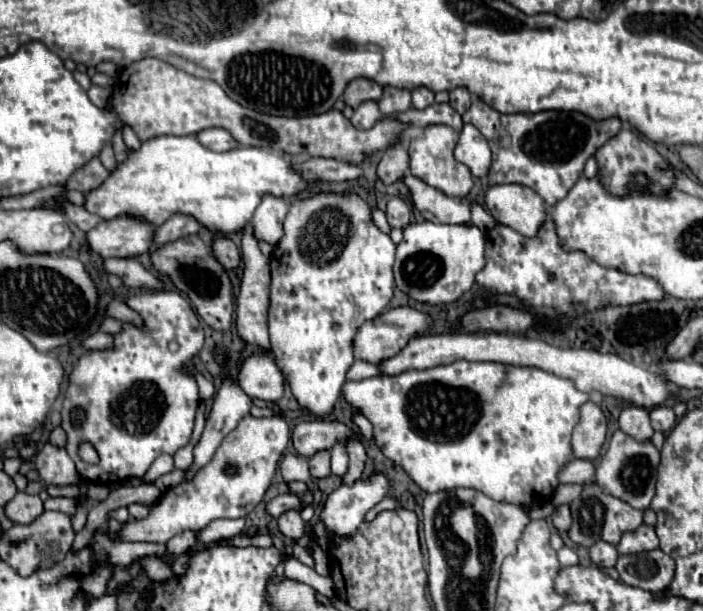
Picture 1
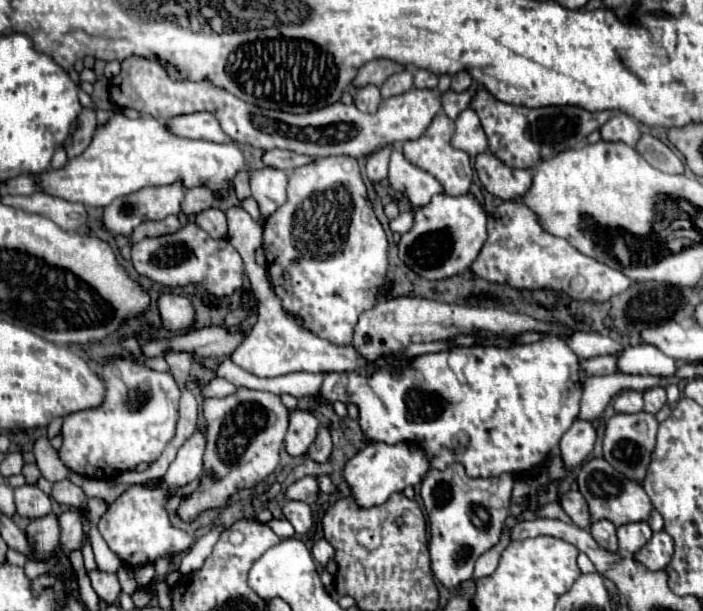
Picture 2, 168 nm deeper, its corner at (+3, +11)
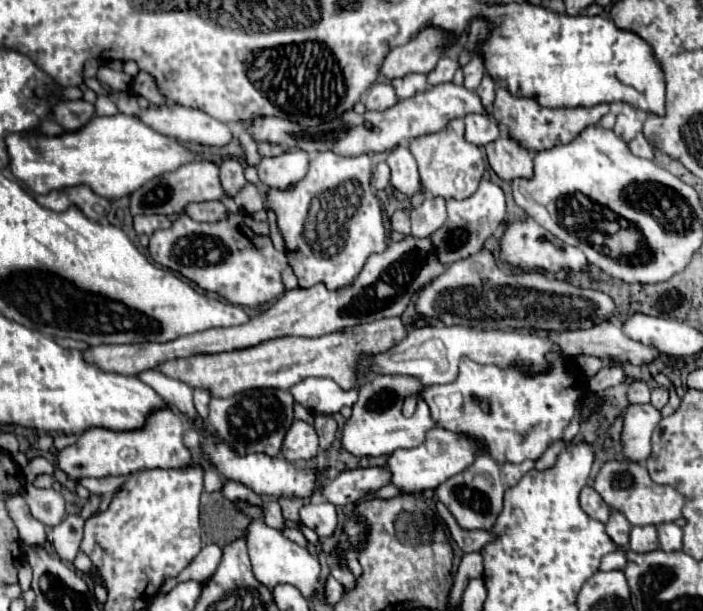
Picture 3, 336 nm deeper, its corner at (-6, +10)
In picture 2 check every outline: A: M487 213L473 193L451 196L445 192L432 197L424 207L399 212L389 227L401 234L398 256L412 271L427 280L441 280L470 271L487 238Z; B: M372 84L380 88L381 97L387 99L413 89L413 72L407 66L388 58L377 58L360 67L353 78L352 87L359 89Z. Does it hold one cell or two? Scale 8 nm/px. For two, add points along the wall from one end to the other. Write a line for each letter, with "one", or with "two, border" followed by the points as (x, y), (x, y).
A: two, border (413, 209), (414, 222), (406, 232), (401, 234)
B: two, border (408, 68), (392, 74), (380, 88)

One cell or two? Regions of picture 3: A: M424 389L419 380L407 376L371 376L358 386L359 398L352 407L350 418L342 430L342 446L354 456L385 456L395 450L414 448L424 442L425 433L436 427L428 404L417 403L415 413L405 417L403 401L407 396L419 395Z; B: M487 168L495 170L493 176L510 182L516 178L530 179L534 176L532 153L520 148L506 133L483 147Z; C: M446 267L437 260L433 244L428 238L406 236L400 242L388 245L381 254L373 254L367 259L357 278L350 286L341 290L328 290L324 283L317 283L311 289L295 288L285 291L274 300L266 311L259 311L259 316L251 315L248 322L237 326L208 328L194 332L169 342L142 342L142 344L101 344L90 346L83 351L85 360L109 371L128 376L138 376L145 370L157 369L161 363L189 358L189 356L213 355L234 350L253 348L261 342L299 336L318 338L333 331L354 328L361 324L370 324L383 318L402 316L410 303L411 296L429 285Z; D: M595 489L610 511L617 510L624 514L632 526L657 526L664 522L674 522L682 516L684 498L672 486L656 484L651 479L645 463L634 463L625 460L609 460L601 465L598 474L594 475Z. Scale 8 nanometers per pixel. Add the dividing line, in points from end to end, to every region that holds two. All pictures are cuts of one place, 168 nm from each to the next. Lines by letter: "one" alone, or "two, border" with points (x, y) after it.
A: one
B: one
C: one
D: one

